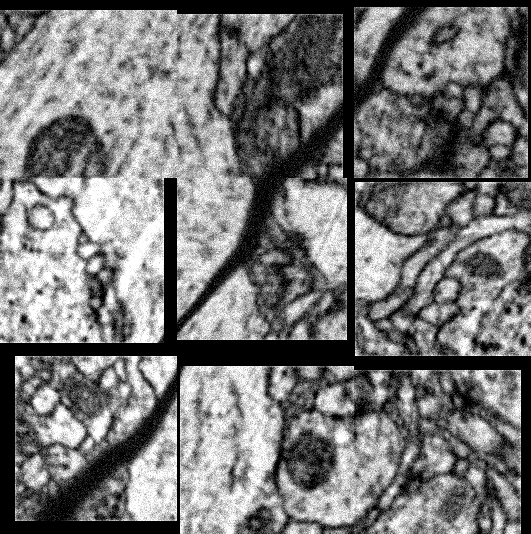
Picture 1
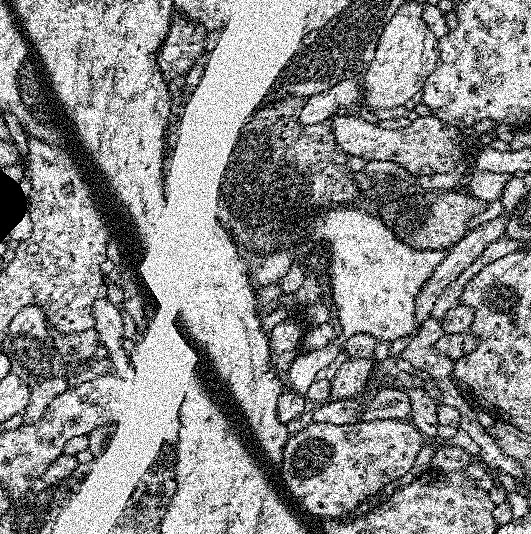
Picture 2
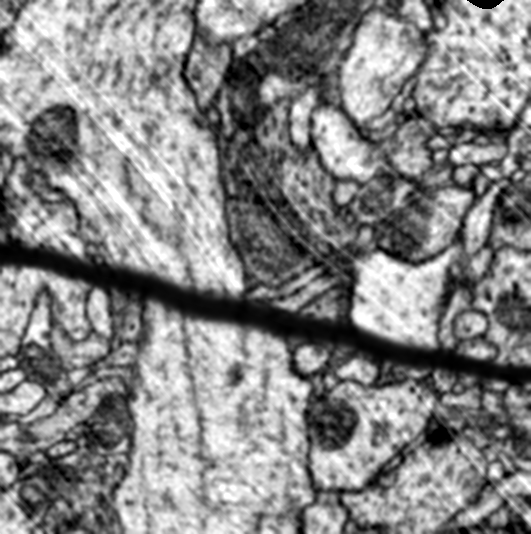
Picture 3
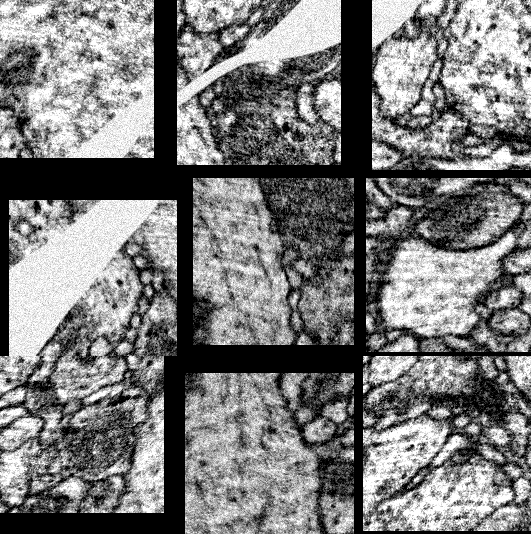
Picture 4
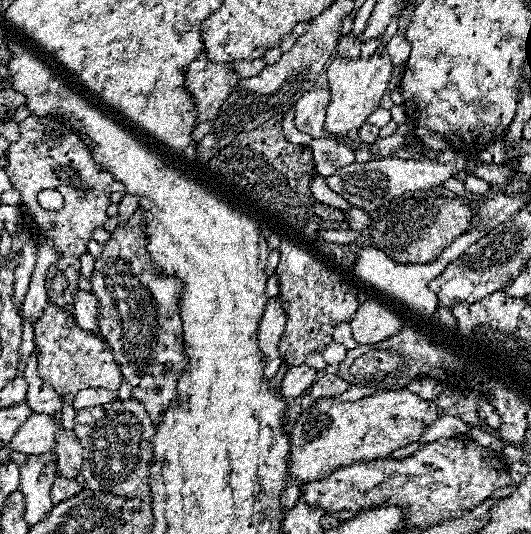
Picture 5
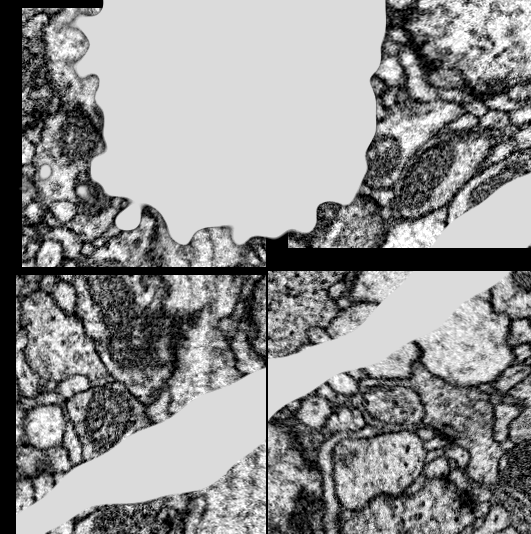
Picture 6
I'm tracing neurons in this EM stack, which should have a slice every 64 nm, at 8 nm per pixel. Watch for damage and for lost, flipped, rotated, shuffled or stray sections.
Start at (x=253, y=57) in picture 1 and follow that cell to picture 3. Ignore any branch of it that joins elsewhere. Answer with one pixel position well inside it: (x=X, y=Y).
(x=243, y=46)

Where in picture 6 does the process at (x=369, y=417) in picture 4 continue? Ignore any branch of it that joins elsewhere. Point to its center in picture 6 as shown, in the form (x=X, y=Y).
(x=347, y=419)

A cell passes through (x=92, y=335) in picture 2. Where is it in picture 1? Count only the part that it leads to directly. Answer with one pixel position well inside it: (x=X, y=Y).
(x=109, y=380)

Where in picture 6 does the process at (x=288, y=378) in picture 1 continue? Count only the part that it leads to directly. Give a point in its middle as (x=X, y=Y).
(x=314, y=410)

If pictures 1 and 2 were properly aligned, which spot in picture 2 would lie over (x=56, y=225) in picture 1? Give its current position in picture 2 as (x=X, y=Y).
(x=80, y=196)

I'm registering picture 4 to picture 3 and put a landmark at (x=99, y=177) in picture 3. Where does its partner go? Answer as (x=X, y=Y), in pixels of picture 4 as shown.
(x=54, y=115)

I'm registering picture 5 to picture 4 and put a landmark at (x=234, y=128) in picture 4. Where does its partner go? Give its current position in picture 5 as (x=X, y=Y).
(x=221, y=160)

